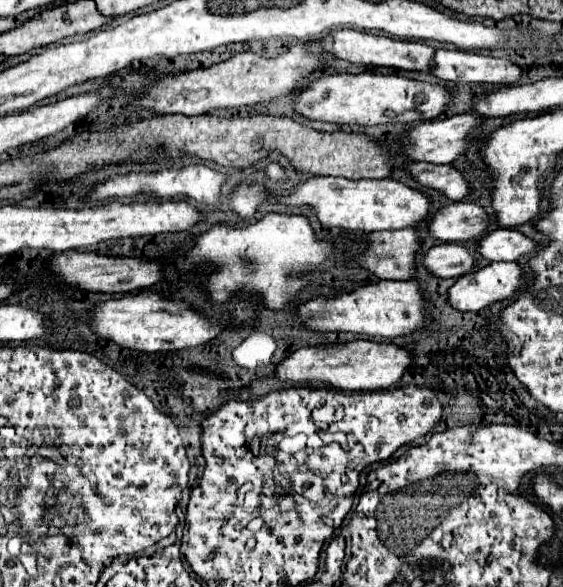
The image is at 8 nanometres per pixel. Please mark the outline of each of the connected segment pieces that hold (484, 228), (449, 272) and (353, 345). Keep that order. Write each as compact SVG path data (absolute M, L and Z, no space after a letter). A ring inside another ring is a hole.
M454 202L432 218L430 234L442 242L462 242L488 234L490 216L474 202Z
M440 244L426 252L424 266L438 278L460 278L476 264L476 256L462 244Z
M354 340L344 346L300 348L284 358L272 372L274 378L294 384L328 384L344 392L376 392L394 388L410 368L410 350L396 344L380 344L372 340Z

